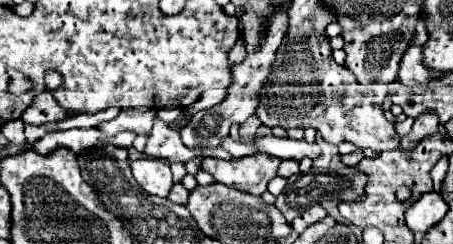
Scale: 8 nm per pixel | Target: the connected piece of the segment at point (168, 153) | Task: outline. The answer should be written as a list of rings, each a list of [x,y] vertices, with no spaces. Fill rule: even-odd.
[[[155,117],[155,125],[153,125],[153,131],[151,131],[149,143],[146,144],[143,152],[146,155],[151,155],[151,157],[161,157],[161,159],[167,159],[167,161],[181,161],[181,163],[187,163],[189,159],[203,157],[203,155],[225,160],[232,159],[230,153],[220,146],[203,149],[185,147],[181,143],[179,133],[169,129],[169,125],[161,117]]]

